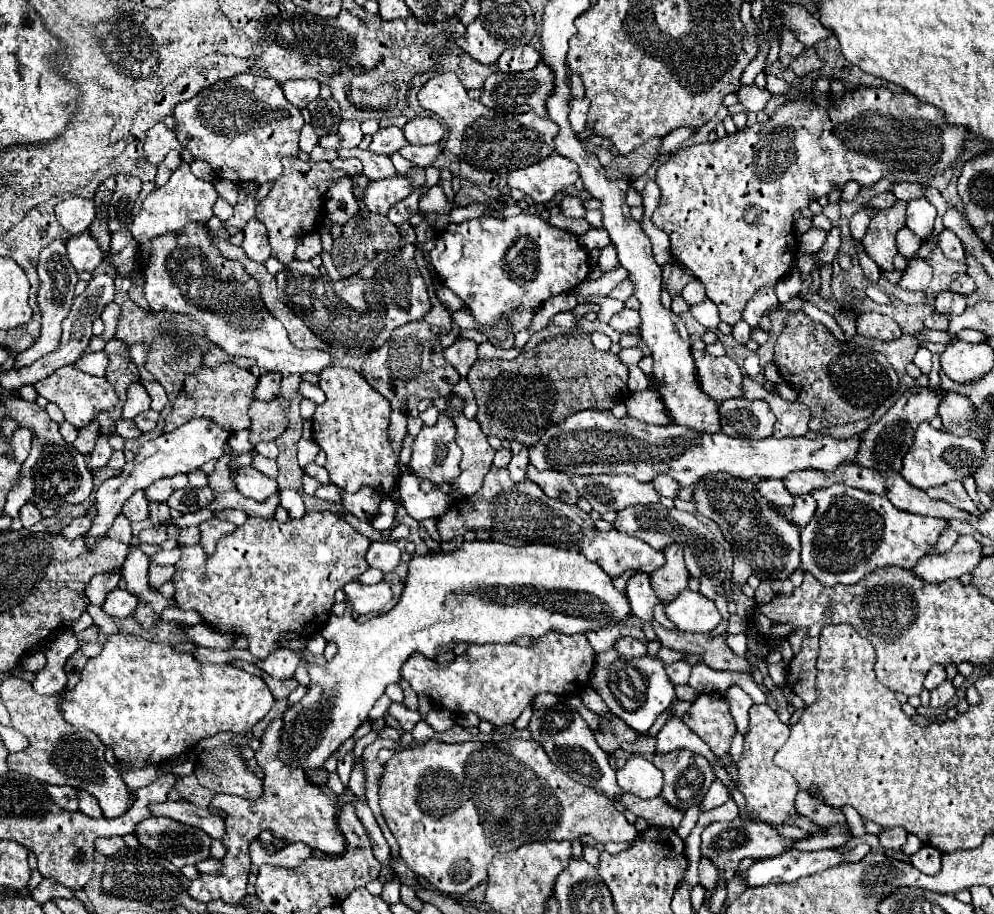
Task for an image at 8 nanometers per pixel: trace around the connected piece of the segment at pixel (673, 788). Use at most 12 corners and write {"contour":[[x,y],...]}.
{"contour":[[687,749],[655,755],[661,797],[679,811],[699,805],[715,781]]}

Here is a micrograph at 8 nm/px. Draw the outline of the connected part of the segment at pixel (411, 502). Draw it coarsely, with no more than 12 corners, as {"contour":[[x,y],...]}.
{"contour":[[413,475],[399,479],[405,511],[437,519],[451,505],[443,491],[423,493]]}

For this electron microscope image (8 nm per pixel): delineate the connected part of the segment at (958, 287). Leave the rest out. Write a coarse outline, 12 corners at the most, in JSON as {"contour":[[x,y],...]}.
{"contour":[[957,275],[951,289],[961,295],[975,293],[975,281],[969,275]]}

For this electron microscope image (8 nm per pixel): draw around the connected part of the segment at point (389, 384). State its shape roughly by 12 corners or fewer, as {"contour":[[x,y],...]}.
{"contour":[[425,321],[397,327],[361,375],[401,413],[461,375]]}

